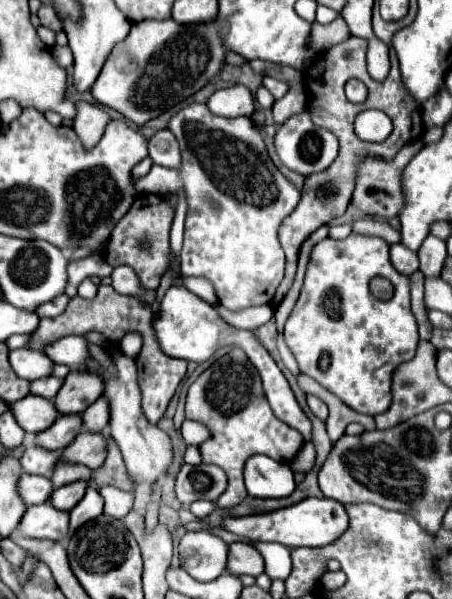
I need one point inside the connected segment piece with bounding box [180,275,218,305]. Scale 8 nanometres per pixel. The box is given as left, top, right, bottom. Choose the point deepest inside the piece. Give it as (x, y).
(203, 287)

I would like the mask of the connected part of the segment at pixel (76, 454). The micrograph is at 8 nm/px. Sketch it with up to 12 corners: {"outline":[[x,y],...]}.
{"outline":[[82,431],[62,459],[92,471],[104,465],[108,441]]}

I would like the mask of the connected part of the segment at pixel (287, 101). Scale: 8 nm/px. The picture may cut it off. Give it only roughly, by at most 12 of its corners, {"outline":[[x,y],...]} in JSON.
{"outline":[[250,61],[256,73],[290,83],[272,107],[280,125],[302,113],[308,93],[300,71],[288,65]]}

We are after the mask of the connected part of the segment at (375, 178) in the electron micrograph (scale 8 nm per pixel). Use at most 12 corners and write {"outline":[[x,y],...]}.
{"outline":[[418,139],[391,161],[368,157],[352,203],[372,217],[400,211],[401,175],[422,149]]}

